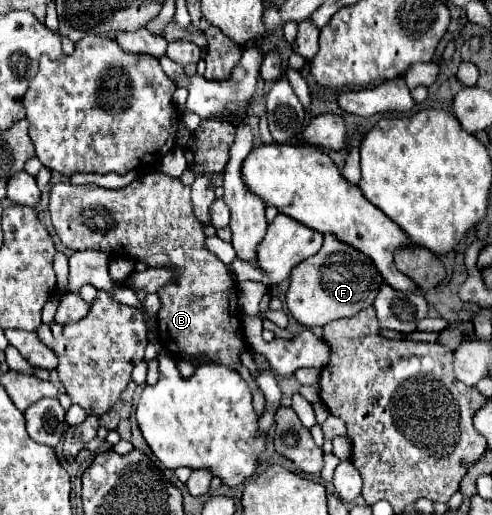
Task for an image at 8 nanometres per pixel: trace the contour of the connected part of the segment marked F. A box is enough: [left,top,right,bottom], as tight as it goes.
[287,234,381,328]

